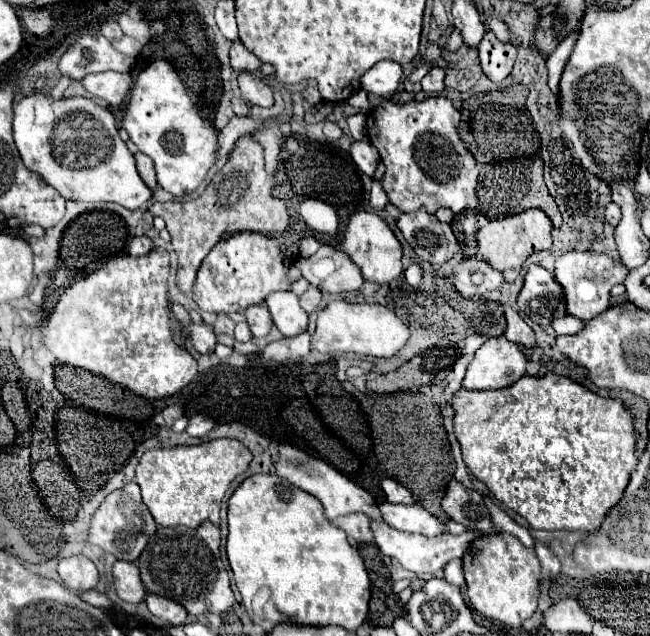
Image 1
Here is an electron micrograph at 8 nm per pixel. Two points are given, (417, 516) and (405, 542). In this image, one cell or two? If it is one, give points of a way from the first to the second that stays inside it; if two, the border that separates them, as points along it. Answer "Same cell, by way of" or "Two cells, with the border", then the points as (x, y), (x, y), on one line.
Two cells, with the border (383, 520), (390, 527), (398, 531), (417, 533), (426, 537), (435, 537), (445, 533), (461, 535), (467, 530)

